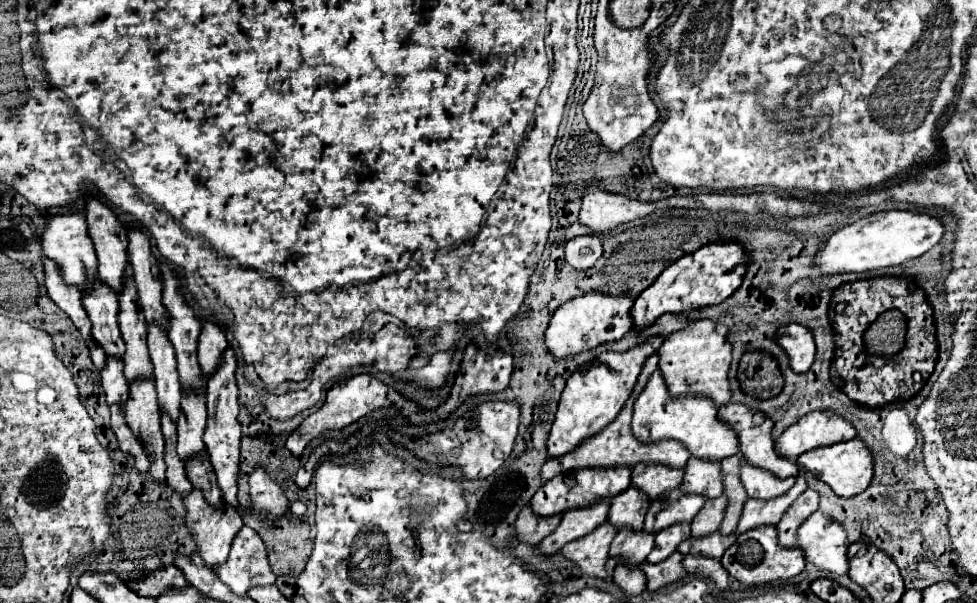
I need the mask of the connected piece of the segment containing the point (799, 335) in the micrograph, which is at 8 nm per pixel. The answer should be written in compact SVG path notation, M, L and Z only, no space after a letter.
M798 323L780 327L776 341L788 353L790 365L796 373L806 373L812 367L814 355L816 355L816 343L814 343L814 335L808 327L798 325Z

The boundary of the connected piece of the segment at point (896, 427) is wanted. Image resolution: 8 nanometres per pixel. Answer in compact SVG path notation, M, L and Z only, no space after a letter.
M896 407L886 415L882 437L886 447L896 457L908 457L908 453L916 445L916 427L902 407Z

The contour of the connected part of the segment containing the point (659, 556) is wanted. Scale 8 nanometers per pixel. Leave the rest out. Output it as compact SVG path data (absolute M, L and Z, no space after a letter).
M676 523L672 527L666 527L664 531L656 533L656 545L652 549L652 553L648 555L648 563L660 563L664 559L668 559L676 547L686 541L690 537L690 523Z

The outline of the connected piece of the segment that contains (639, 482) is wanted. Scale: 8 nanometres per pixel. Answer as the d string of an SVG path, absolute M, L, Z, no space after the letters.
M636 463L632 467L632 487L638 487L648 497L656 497L678 487L680 479L684 479L684 469L666 467L660 463Z

